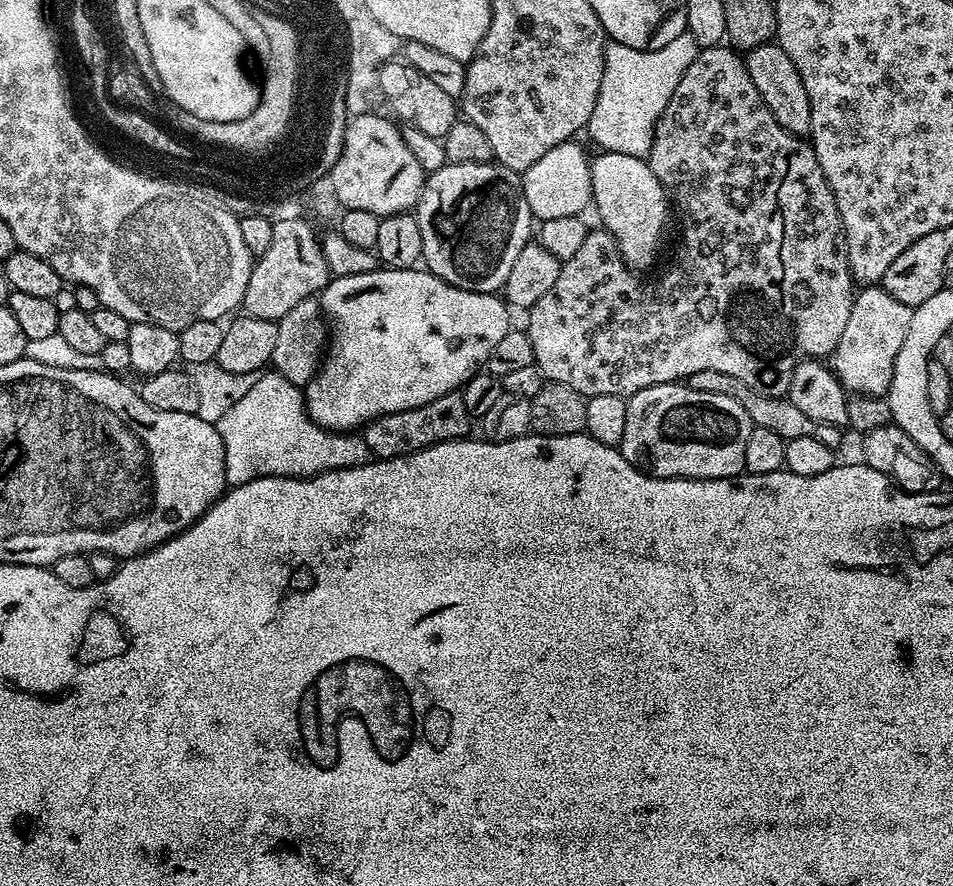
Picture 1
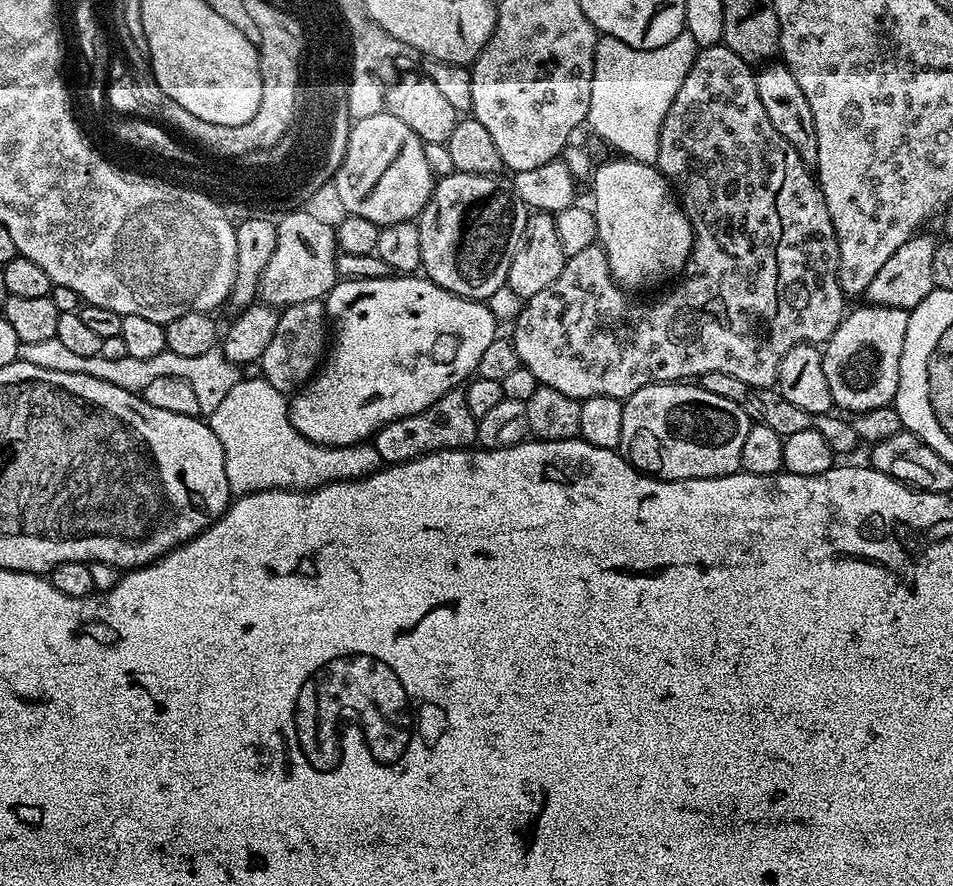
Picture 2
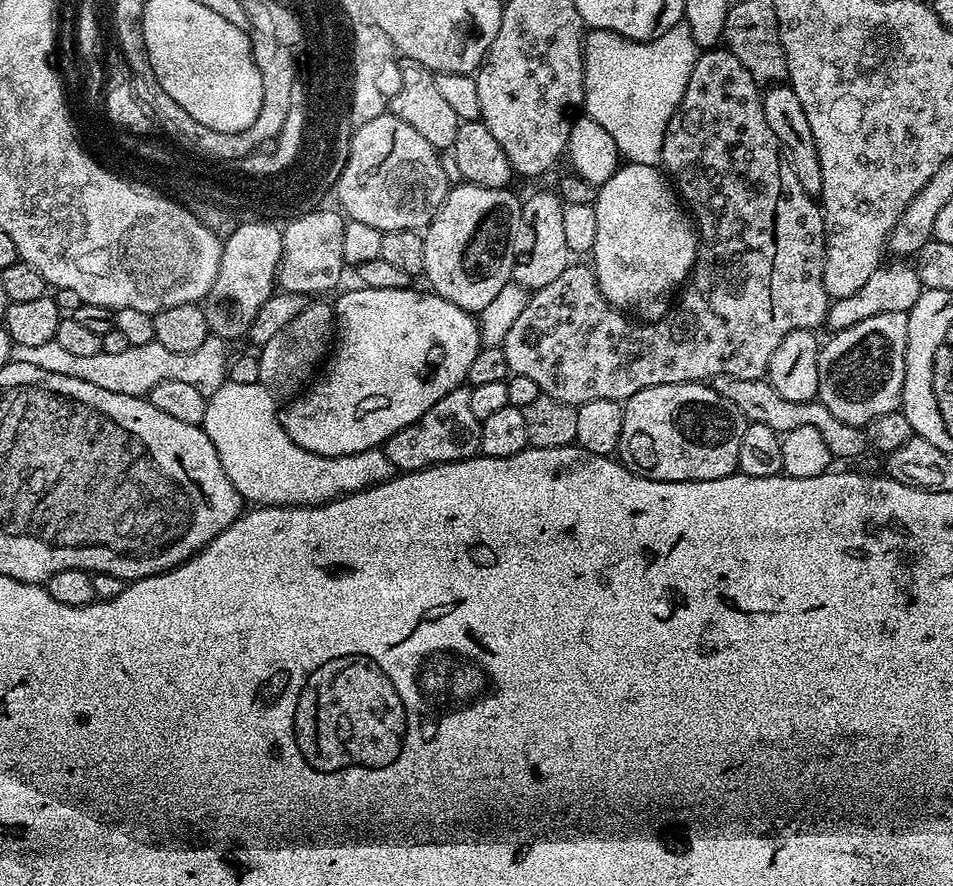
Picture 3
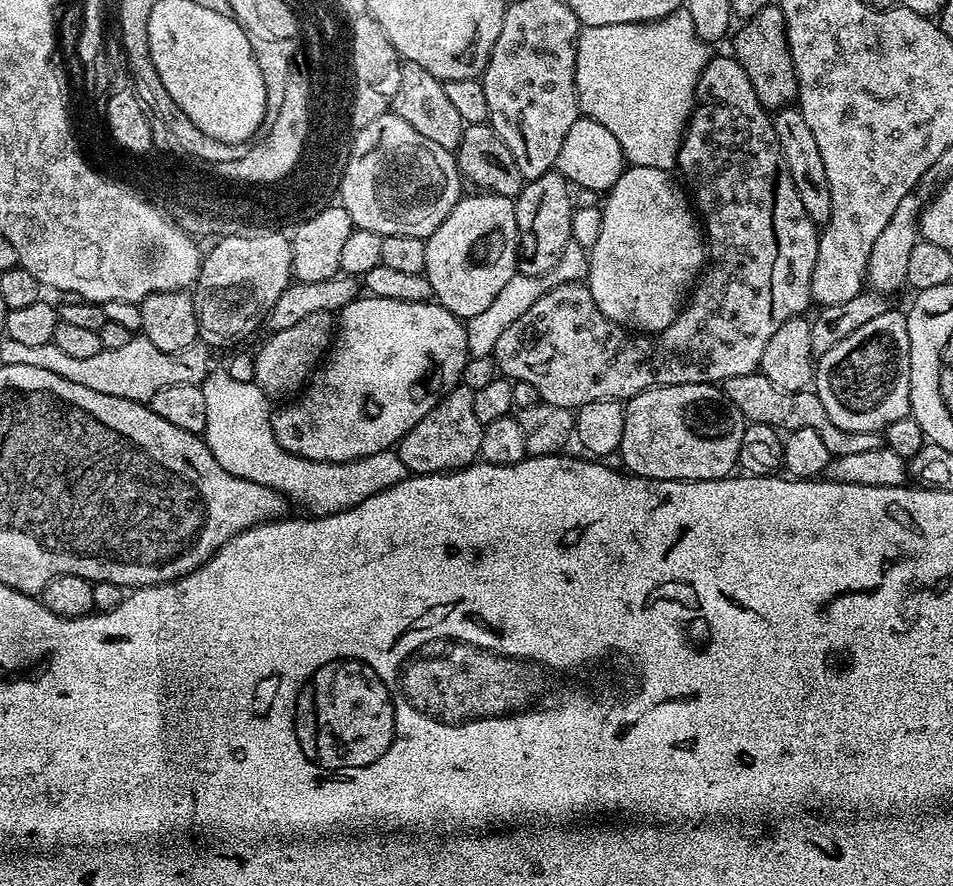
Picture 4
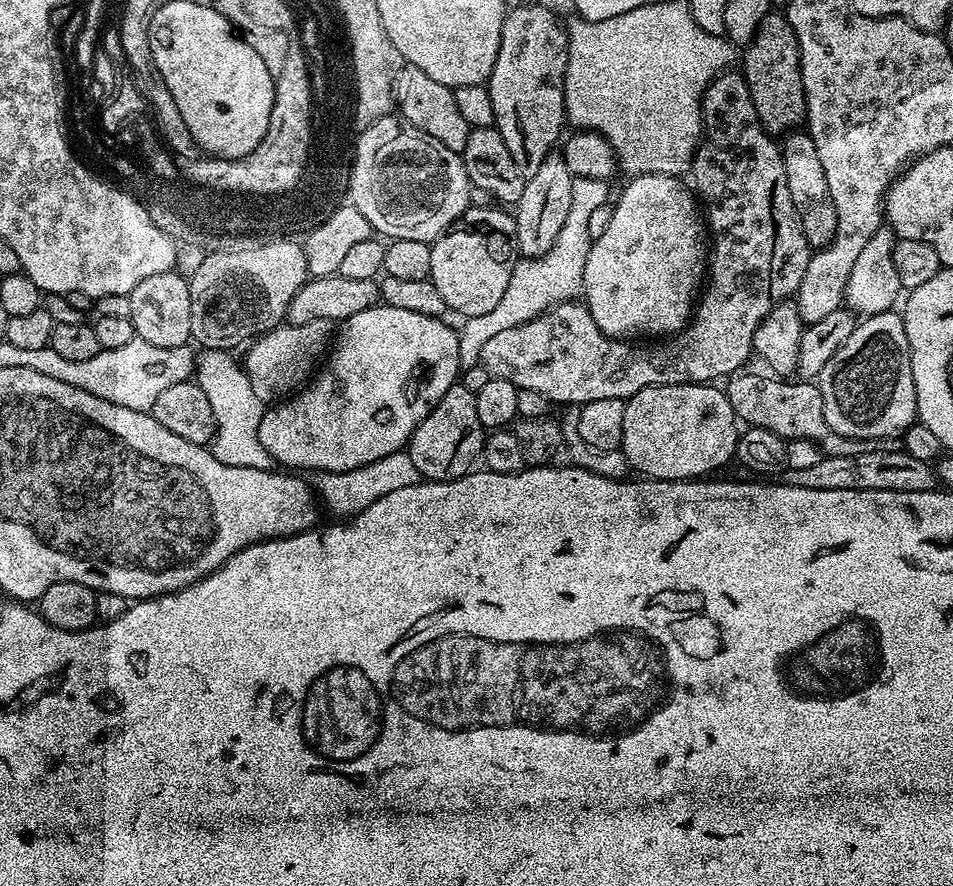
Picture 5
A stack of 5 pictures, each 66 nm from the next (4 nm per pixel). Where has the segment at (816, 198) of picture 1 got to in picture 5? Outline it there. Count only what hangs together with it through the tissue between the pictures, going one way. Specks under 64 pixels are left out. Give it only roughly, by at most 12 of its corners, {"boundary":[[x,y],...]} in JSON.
{"boundary":[[739,71],[708,83],[691,183],[706,283],[659,342],[565,300],[489,377],[553,405],[739,373],[813,249]]}

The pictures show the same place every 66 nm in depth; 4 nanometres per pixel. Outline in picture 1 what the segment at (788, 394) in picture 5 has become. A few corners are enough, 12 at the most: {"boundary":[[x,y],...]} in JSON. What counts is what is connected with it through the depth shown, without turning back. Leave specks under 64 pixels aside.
{"boundary":[[718,370],[688,376],[690,390],[734,398],[755,427],[786,442],[814,438],[836,450],[841,429],[802,414]]}

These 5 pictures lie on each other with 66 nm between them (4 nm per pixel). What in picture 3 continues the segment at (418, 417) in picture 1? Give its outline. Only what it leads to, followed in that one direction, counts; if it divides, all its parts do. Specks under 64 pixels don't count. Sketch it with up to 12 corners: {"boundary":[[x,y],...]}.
{"boundary":[[471,387],[450,390],[382,445],[400,472],[480,452]]}

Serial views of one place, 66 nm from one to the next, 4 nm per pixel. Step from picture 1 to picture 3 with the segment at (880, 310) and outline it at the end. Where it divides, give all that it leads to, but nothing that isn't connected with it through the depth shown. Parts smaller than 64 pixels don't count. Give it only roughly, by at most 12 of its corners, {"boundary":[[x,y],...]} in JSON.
{"boundary":[[908,313],[833,331],[820,403],[863,426],[901,407]]}

